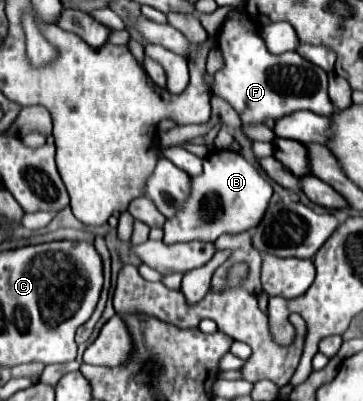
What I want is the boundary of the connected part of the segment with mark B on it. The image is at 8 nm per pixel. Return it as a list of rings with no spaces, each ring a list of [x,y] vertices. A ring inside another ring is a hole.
[[[214,149],[204,157],[204,171],[190,179],[190,193],[178,213],[164,223],[164,243],[204,241],[214,243],[220,235],[236,235],[254,229],[272,197],[270,181],[240,153]]]

